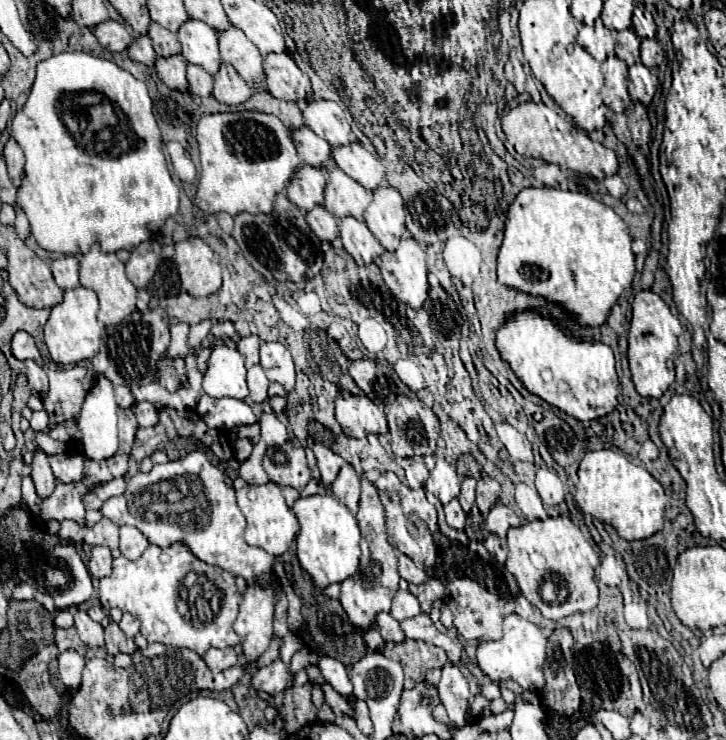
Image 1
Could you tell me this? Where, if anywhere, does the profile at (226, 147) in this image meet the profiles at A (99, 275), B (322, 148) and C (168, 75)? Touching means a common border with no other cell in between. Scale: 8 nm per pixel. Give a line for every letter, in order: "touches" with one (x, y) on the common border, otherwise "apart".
A: apart
B: touches (295, 147)
C: apart

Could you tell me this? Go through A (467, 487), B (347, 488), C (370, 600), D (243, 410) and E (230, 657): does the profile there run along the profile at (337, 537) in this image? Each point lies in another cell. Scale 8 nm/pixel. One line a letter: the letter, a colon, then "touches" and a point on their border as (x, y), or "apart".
A: apart
B: touches (341, 502)
C: touches (359, 548)
D: apart
E: apart

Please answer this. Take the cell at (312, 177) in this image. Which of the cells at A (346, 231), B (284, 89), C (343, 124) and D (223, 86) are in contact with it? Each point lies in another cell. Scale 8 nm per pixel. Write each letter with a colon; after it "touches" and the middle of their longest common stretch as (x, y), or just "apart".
A: apart
B: apart
C: apart
D: apart

